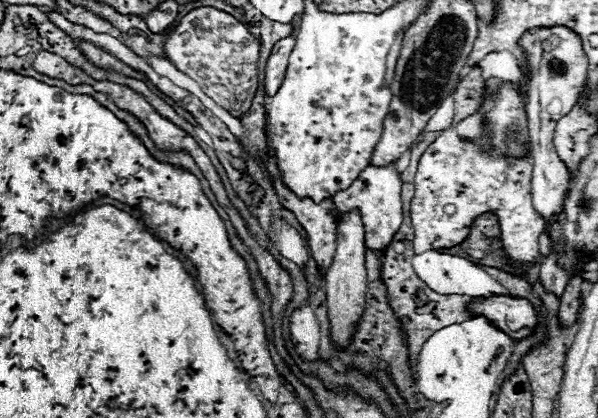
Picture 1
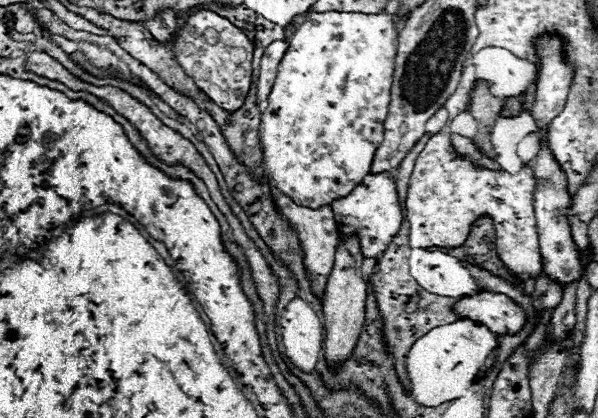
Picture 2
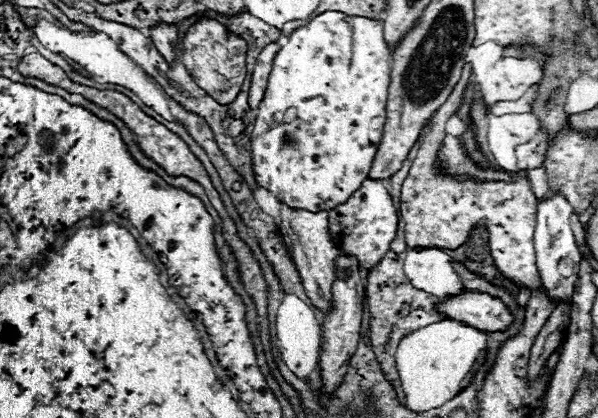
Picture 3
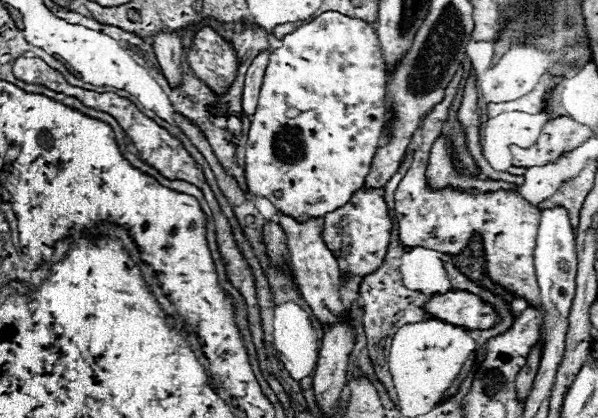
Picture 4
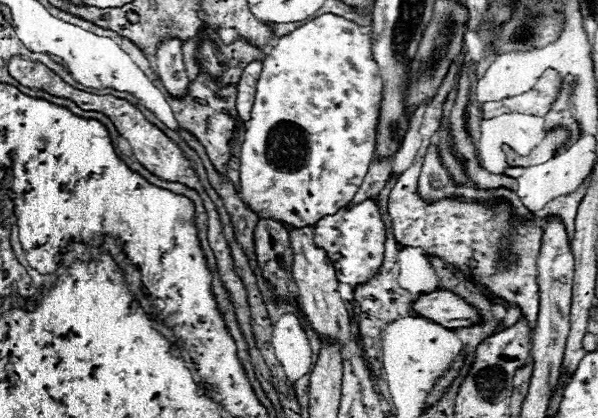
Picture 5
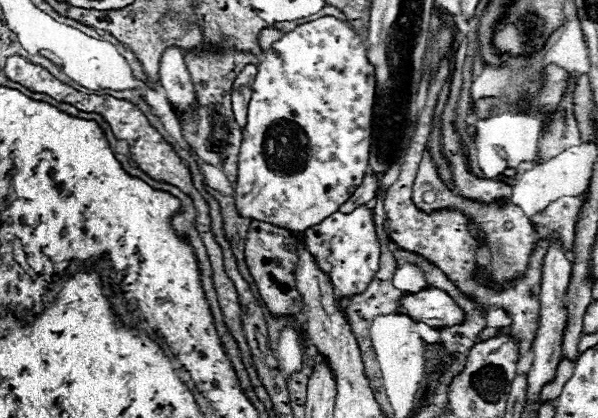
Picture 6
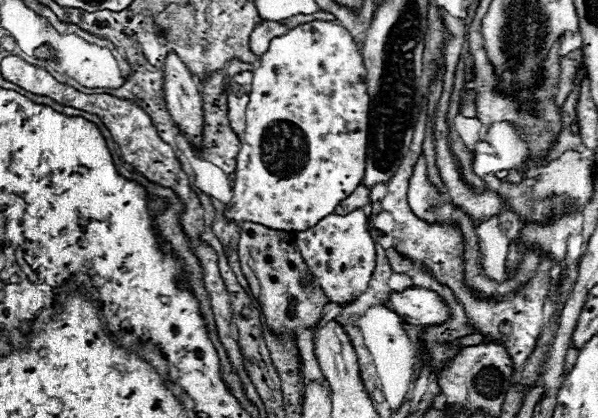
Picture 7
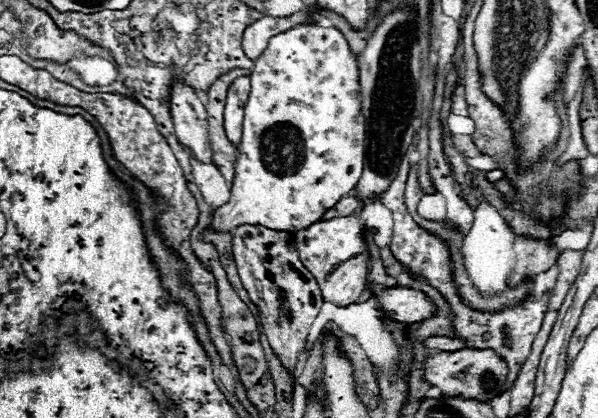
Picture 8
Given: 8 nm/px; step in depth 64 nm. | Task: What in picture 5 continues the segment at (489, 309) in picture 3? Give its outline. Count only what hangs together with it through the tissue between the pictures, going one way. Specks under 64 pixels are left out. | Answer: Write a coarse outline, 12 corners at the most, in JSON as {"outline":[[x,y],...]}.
{"outline":[[448,290],[420,294],[414,312],[450,328],[482,322],[472,304]]}

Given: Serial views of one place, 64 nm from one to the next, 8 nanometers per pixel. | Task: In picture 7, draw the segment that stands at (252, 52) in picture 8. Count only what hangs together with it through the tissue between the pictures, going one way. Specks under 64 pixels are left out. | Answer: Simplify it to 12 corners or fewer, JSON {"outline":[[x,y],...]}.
{"outline":[[266,22],[254,28],[250,48],[256,56],[268,50],[272,38],[288,32],[278,22]]}

